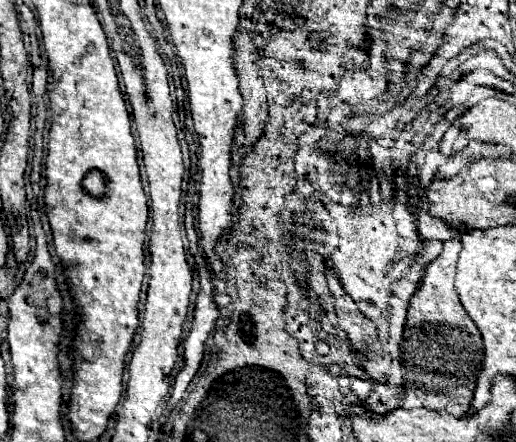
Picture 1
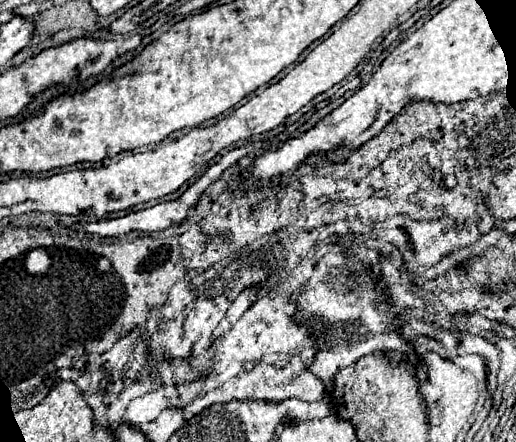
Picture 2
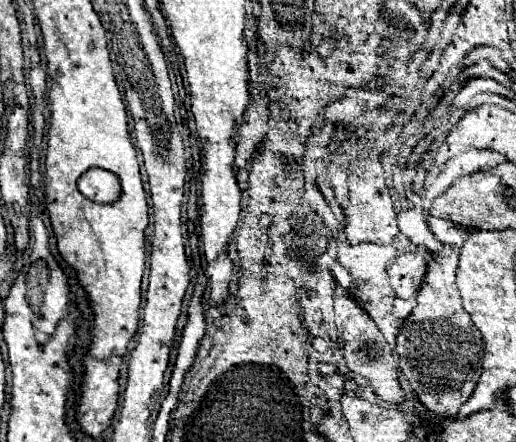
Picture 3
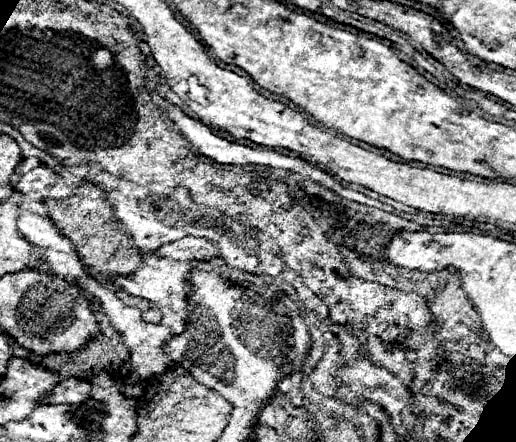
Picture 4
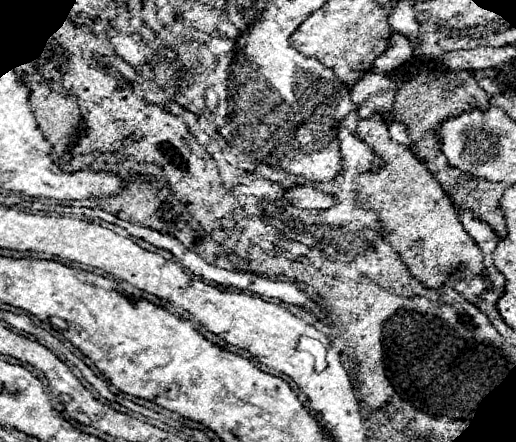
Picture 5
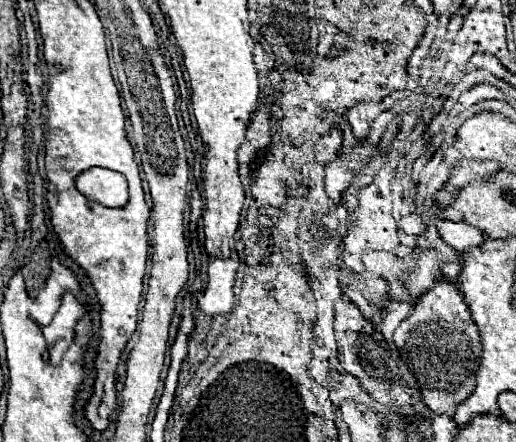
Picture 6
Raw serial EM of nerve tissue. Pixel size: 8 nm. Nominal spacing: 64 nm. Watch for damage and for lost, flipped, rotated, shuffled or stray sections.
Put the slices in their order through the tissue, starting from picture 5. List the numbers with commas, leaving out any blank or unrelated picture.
5, 4, 2, 1, 3, 6

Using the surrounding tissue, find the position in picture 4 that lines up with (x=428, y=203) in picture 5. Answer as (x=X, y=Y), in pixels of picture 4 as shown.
(x=89, y=249)

